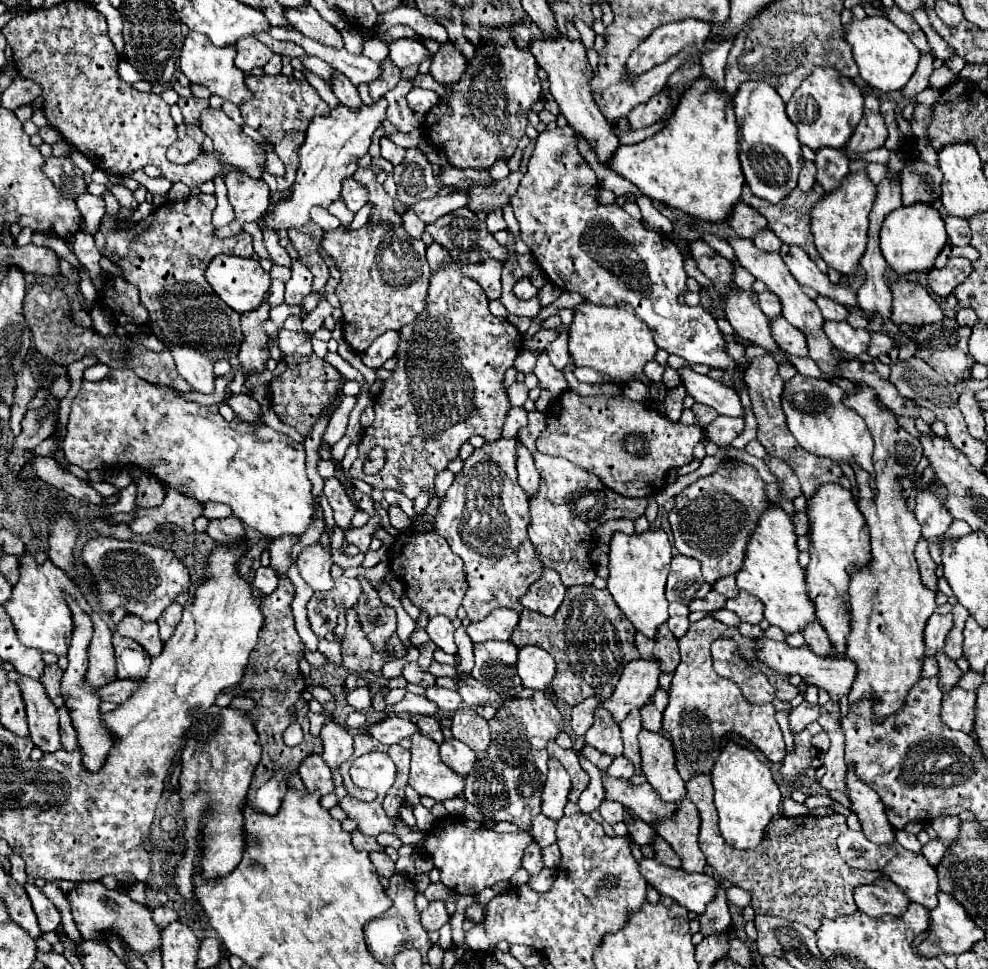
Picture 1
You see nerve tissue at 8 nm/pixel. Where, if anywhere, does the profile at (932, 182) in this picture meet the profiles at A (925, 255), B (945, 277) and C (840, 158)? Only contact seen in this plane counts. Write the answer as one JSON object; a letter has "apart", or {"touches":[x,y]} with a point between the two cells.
{"A":{"touches":[919,203]},"B":"apart","C":"apart"}

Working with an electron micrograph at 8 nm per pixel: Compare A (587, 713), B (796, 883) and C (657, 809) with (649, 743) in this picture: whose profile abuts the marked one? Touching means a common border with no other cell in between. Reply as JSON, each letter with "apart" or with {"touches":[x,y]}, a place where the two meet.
{"A":"apart","B":{"touches":[686,789]},"C":{"touches":[658,796]}}

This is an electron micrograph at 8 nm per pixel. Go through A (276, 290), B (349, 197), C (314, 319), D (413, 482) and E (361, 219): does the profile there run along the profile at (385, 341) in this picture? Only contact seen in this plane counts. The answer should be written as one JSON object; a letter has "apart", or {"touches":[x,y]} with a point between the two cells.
{"A":"apart","B":"apart","C":"apart","D":{"touches":[399,342]},"E":"apart"}

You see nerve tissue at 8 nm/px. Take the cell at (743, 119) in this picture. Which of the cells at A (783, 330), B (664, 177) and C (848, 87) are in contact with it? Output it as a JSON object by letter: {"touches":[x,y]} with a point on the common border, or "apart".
{"A":"apart","B":{"touches":[738,141]},"C":{"touches":[793,124]}}

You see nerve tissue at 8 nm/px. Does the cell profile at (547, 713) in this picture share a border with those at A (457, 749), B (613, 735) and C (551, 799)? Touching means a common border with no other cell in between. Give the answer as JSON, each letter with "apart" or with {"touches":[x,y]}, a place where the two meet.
{"A":{"touches":[473,769]},"B":"apart","C":{"touches":[543,785]}}

